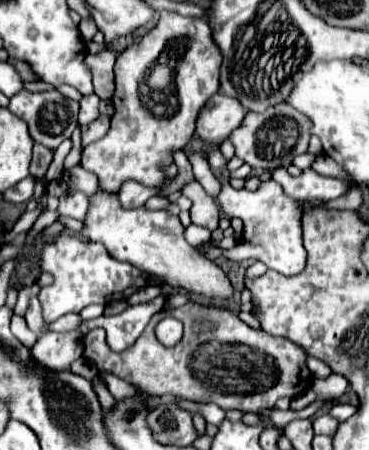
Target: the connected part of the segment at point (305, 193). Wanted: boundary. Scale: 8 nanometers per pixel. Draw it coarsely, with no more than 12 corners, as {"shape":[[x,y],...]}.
{"shape":[[284,167],[272,179],[294,199],[330,201],[344,195],[342,179],[306,169],[292,177]]}

